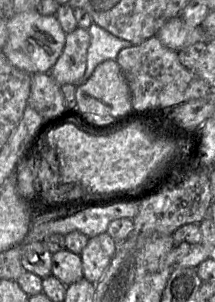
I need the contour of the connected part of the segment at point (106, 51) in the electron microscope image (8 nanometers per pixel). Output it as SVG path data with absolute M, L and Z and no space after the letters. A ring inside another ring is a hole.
M94 22L90 25L88 31L90 34L90 45L87 52L86 71L76 86L85 83L97 65L106 60L116 60L120 50L133 46L130 41L114 36Z

